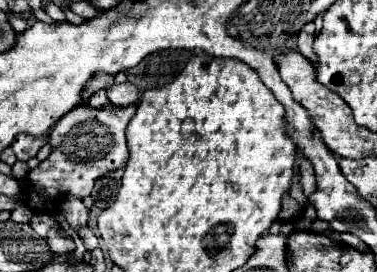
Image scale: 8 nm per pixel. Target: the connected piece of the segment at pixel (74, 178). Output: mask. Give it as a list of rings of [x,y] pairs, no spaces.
[[[111,103],[101,109],[77,105],[73,111],[69,111],[69,115],[65,115],[65,119],[61,119],[61,123],[57,123],[57,127],[51,127],[49,143],[53,151],[27,175],[29,183],[23,189],[27,205],[35,211],[59,211],[57,201],[67,195],[75,195],[79,199],[91,195],[99,177],[121,169],[129,159],[125,129],[135,115],[136,108],[135,105],[115,107]]]

